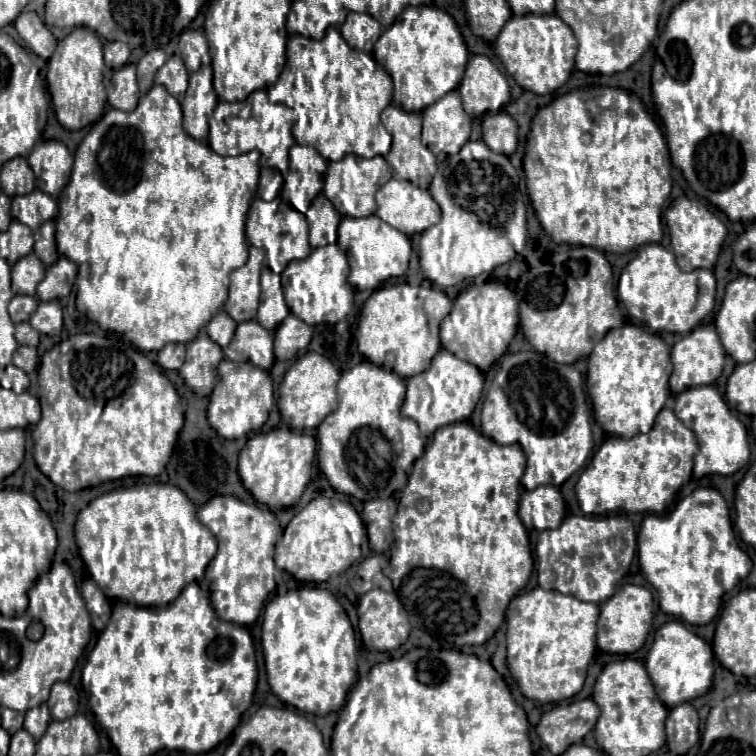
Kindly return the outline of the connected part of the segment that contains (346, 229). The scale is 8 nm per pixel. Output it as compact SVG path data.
M378 216L342 218L338 226L338 248L342 248L342 252L348 258L348 264L350 264L348 282L356 290L376 290L386 280L402 276L408 270L408 260L412 254L408 236L398 232Z

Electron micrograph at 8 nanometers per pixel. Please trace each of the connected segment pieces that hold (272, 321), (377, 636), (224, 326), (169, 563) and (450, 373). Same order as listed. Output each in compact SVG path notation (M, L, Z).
M262 268L262 296L260 296L256 320L266 330L272 332L288 316L288 312L290 310L286 308L286 302L284 302L280 276L274 274L270 268Z
M370 590L357 604L358 628L363 645L370 650L388 652L402 646L410 634L406 610L394 592Z
M220 310L218 314L214 314L214 318L206 324L206 332L208 336L222 348L226 348L226 344L232 340L234 336L234 328L236 328L236 322L230 320L230 316Z
M162 482L136 484L94 498L84 510L80 510L74 536L88 572L102 592L108 598L120 598L136 606L166 606L186 584L200 580L208 562L216 556L216 538L196 518L196 506L180 488Z
M440 350L432 358L428 370L408 378L408 392L400 412L402 416L416 420L422 434L432 436L434 430L440 426L468 420L482 396L482 386L484 386L484 376L474 364L464 362L446 350Z

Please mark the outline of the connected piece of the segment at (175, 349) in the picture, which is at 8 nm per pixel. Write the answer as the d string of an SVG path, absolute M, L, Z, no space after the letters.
M166 344L158 352L158 364L164 370L178 370L182 366L184 354L186 354L186 346L184 344Z

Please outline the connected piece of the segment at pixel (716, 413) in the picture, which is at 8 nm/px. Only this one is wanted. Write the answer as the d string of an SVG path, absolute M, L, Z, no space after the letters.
M696 386L674 398L674 414L686 424L698 440L698 454L694 458L693 476L701 478L706 475L719 474L730 476L738 472L750 460L748 432L744 424L730 412L724 398L714 386Z

